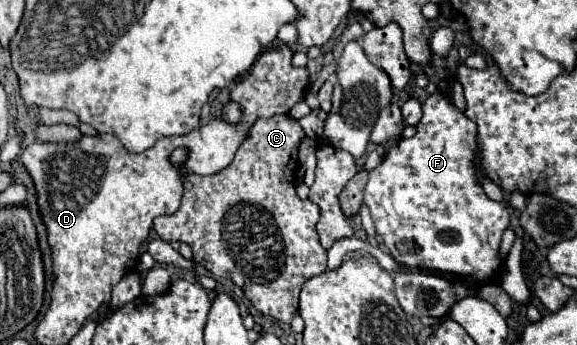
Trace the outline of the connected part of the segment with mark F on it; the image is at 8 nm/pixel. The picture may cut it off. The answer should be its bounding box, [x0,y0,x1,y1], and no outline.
[364,86,510,284]

